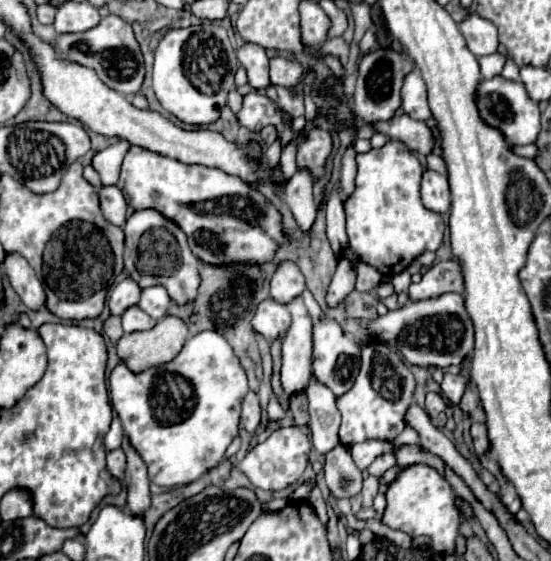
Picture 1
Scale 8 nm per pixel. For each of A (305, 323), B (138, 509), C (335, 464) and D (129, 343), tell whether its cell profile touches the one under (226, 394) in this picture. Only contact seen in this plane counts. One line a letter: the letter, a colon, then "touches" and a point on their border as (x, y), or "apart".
A: apart
B: touches (141, 458)
C: apart
D: touches (154, 366)

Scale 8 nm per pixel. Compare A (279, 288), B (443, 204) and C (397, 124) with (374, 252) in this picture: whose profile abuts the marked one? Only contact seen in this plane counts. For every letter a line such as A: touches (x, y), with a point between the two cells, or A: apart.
A: apart
B: touches (421, 199)
C: touches (402, 142)

